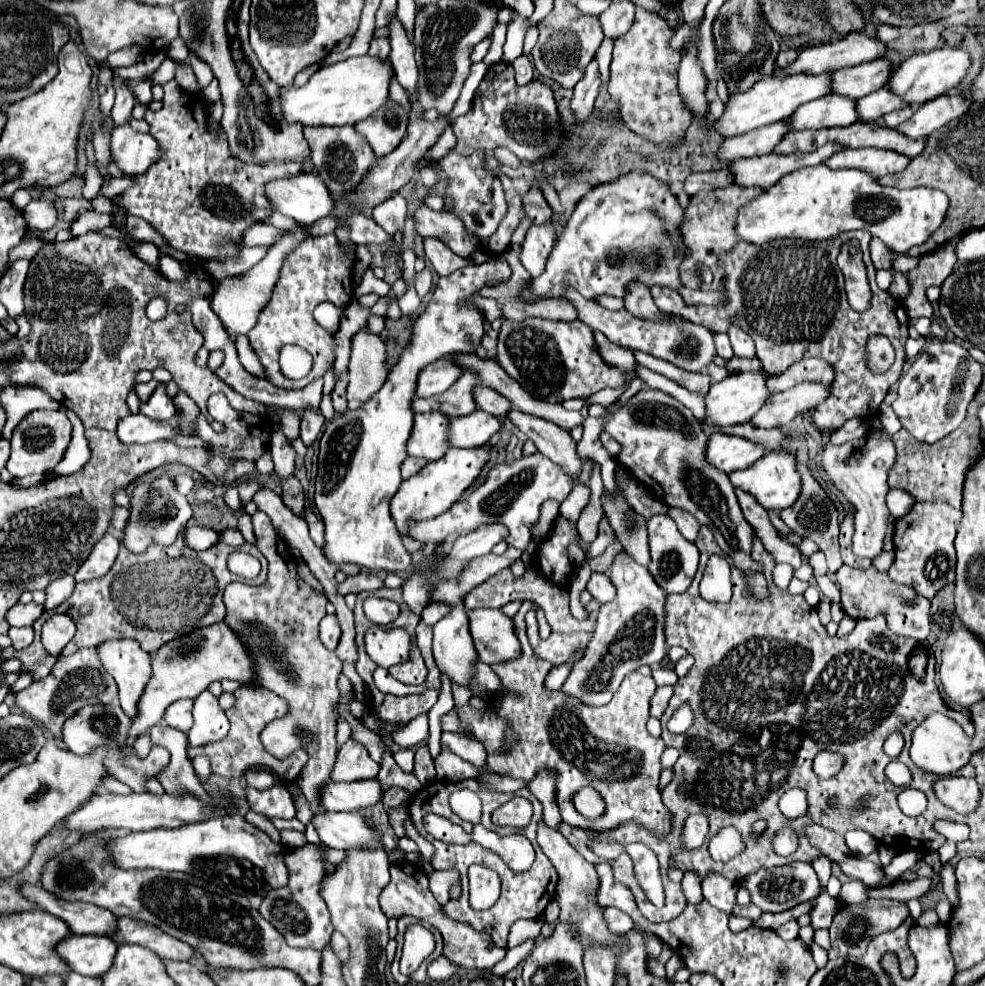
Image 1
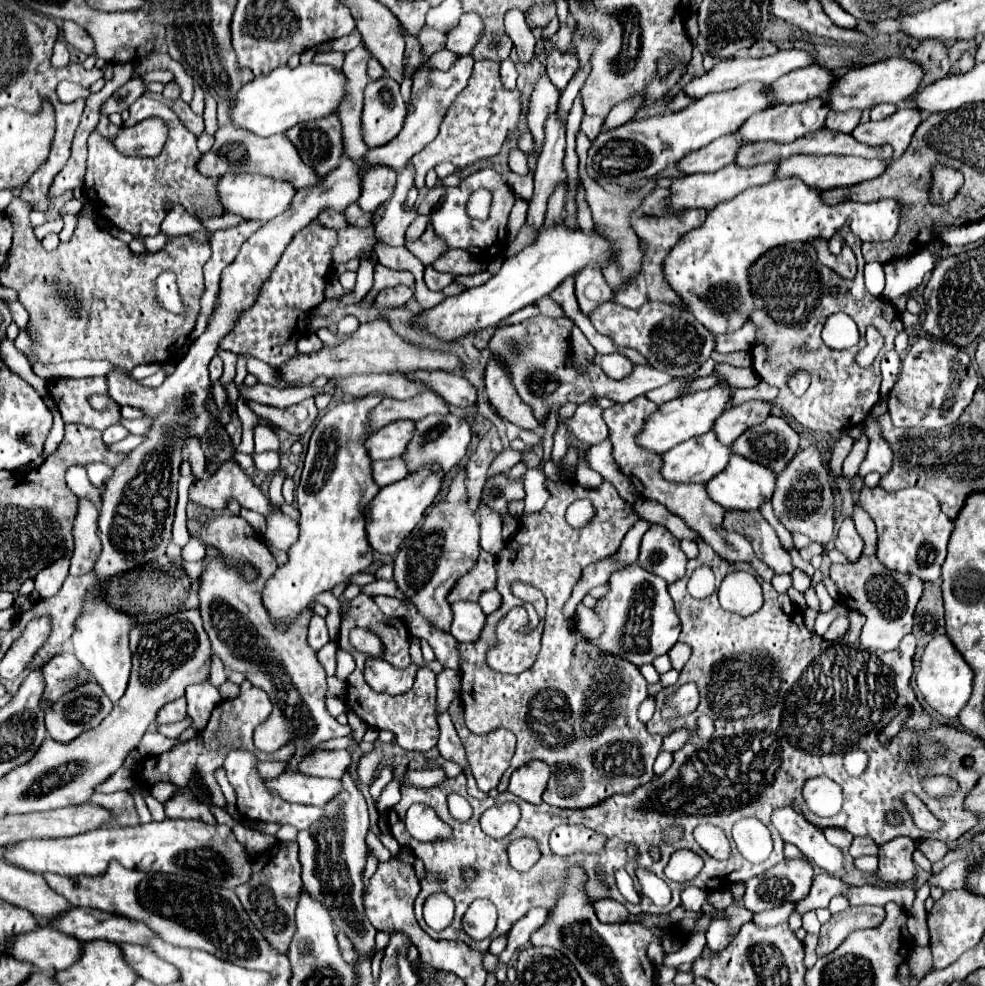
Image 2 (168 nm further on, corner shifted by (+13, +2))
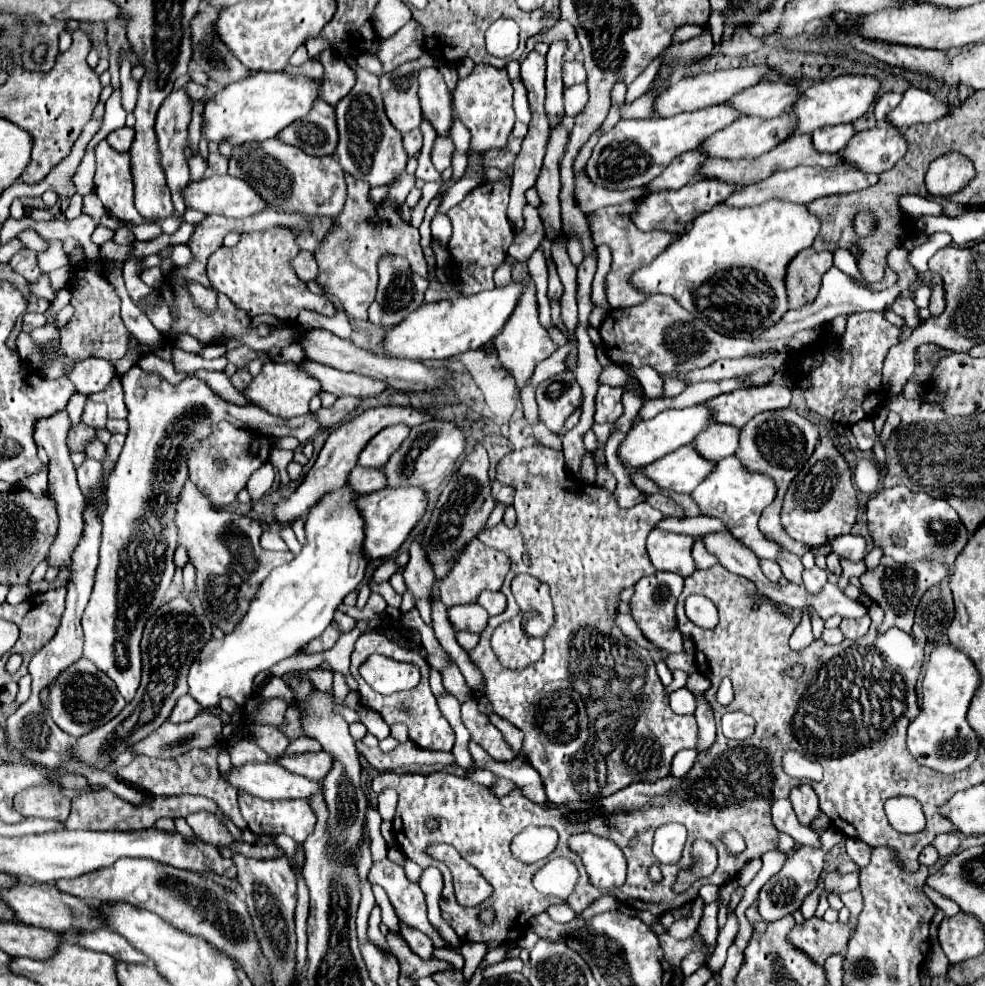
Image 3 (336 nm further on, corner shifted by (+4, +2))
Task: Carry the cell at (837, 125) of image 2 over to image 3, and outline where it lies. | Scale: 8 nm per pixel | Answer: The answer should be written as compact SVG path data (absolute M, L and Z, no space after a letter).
M852 124L822 126L812 132L812 142L818 152L840 152L846 148L850 138L856 134Z

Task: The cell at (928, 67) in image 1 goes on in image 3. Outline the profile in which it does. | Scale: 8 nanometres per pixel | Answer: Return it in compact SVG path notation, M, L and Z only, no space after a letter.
M844 74L832 80L824 80L816 86L810 86L802 92L802 100L794 104L794 114L798 118L796 132L810 134L812 130L828 124L842 124L842 122L854 122L862 118L868 108L876 102L878 90L880 90L880 80L874 76L862 76L862 74Z

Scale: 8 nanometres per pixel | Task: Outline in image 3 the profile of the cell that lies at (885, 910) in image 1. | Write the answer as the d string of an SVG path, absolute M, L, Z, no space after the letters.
M810 918L804 922L804 926L796 926L790 932L790 942L802 948L816 964L822 966L828 956L844 952L854 928L854 920L848 920L846 924L828 924L826 920Z

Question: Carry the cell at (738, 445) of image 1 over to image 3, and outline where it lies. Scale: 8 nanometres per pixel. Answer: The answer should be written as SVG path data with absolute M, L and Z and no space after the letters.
M694 444L682 446L654 464L644 466L646 476L656 480L658 486L670 488L674 492L692 492L706 476L712 474L716 464L706 460Z

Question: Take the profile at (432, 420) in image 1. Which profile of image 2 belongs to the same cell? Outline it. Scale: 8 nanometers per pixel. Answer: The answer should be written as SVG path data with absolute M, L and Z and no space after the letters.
M397 420L369 436L365 442L365 448L371 456L371 460L389 460L395 456L401 456L411 440L413 434L413 422L411 420Z

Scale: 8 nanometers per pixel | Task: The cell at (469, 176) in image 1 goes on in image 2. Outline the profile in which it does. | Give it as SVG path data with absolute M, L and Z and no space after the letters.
M477 190L469 198L469 214L473 218L485 220L489 216L489 206L491 206L491 192L489 190Z

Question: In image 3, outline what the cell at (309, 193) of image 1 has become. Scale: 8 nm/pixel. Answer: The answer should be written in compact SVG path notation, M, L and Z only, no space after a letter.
M212 176L186 186L186 208L204 214L222 214L228 218L246 218L262 212L268 204L244 180L234 176Z

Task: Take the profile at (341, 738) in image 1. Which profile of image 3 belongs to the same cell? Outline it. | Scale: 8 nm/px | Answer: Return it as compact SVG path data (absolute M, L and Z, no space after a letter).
M326 668L320 670L308 670L310 680L314 682L314 686L324 692L324 694L332 694L332 672Z

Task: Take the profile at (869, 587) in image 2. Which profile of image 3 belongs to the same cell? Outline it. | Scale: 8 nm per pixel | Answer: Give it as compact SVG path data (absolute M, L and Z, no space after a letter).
M884 556L874 570L866 570L860 576L860 584L864 588L864 594L874 600L884 610L884 622L878 626L878 634L884 634L888 628L900 628L904 632L912 632L914 624L914 612L924 596L924 592L938 582L942 582L948 576L948 568L942 564L930 564L930 562L908 562L900 564L892 560L890 556Z

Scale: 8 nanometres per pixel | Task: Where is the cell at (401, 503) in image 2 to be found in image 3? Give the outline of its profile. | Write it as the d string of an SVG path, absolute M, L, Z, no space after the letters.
M400 486L400 488L384 488L366 496L358 498L358 510L362 512L364 518L364 552L374 558L386 558L392 556L400 550L400 546L406 542L408 534L414 530L414 526L420 522L422 514L428 508L428 494L422 488L410 488L410 486Z

